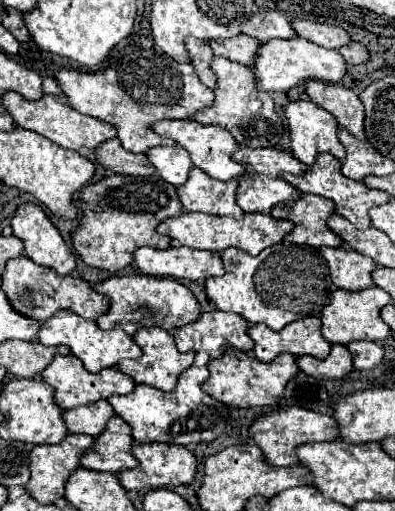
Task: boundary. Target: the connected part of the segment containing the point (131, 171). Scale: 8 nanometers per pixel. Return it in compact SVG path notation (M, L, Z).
M117 137L97 147L97 159L103 167L115 171L117 175L135 175L135 177L155 175L153 165L145 159L145 155L125 151L125 147L121 147L121 141Z

